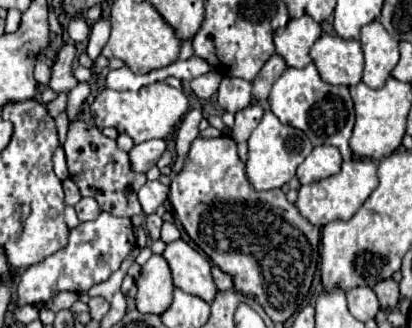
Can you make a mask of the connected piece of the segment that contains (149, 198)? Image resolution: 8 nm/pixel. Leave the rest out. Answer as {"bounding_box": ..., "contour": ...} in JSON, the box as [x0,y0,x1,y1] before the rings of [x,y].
{"bounding_box":[139,181,169,215],"contour":[[[147,181],[139,191],[139,201],[141,201],[143,213],[145,215],[155,213],[155,209],[167,199],[167,193],[169,193],[169,187],[163,185],[161,181]]]}

